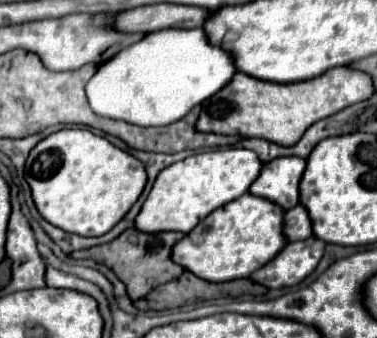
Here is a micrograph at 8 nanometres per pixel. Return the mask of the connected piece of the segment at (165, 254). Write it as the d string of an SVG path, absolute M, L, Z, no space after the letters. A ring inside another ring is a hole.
M126 230L108 244L94 246L88 250L78 250L76 258L92 258L100 264L106 264L126 284L128 296L132 300L140 300L156 286L166 284L168 280L174 280L184 272L184 268L172 260L172 248L176 242L182 240L182 236L184 236L182 232L156 232L156 234L148 236L146 232L140 232L140 230L132 230L132 234L130 234L130 230ZM148 278L152 280L150 284L148 284Z

